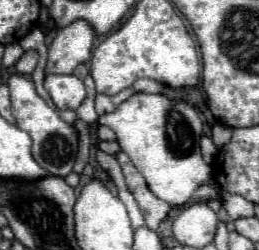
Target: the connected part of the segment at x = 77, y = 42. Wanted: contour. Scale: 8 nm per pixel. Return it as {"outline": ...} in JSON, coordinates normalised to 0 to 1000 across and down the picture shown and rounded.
{"outline":[[[297,80],[243,120],[220,120],[189,176],[189,224],[174,296],[274,296],[305,256],[351,232],[367,120],[328,88]]]}

